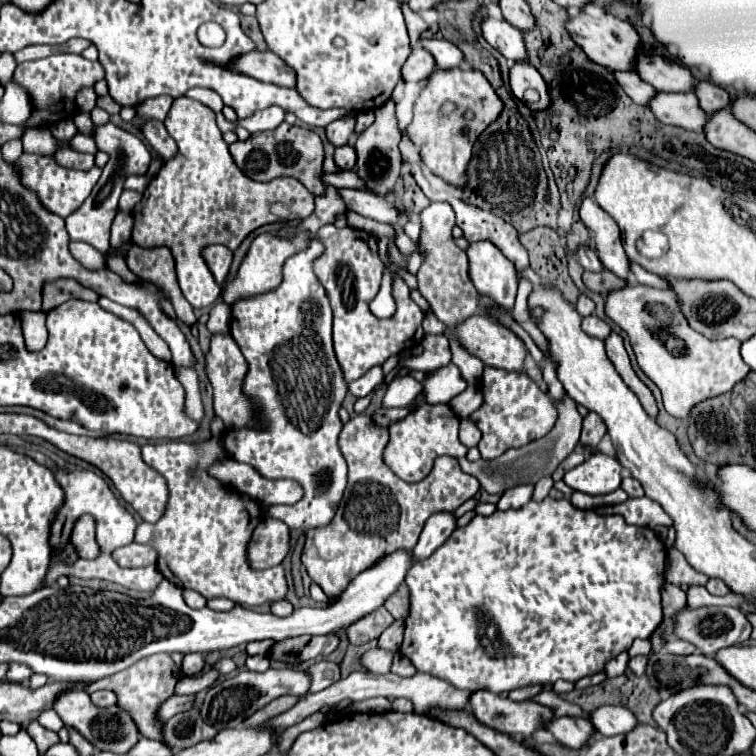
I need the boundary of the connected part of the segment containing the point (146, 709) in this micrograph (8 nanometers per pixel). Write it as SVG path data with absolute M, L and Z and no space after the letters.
M153 654L145 660L139 660L137 664L129 666L127 670L117 672L115 676L109 676L109 678L103 678L103 680L89 684L87 692L93 694L95 690L115 690L119 696L119 706L125 708L133 716L133 720L137 720L139 732L145 738L163 742L163 722L159 722L157 710L167 698L171 698L175 694L177 682L179 682L179 668L171 660L171 656L169 654Z

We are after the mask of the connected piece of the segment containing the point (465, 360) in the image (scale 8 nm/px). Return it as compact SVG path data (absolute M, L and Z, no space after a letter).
M451 338L451 352L453 352L453 364L457 364L457 368L461 370L463 378L467 380L467 384L469 384L469 386L475 386L475 384L481 380L481 376L483 376L485 364L483 364L479 358L471 356L469 352L465 352L465 350L457 344L455 338Z

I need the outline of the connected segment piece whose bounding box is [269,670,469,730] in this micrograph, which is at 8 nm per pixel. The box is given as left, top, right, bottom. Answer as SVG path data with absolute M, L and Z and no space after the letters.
M369 670L365 672L353 672L349 674L347 678L335 682L333 686L317 692L317 694L309 694L305 698L301 698L291 710L275 716L273 720L269 720L269 726L273 728L279 728L279 730L285 730L293 724L299 724L301 720L305 720L307 716L319 712L323 706L333 706L333 704L339 704L339 702L349 702L351 704L357 704L365 698L375 698L375 696L383 696L383 698L389 698L389 700L395 700L395 698L409 698L413 704L415 704L415 712L417 714L425 714L431 706L441 706L441 708L465 708L467 702L469 702L469 692L465 690L457 690L453 688L447 680L441 680L441 678L435 678L435 676L429 676L429 674L423 674L423 672L417 672L413 678L401 678L397 674L373 674Z

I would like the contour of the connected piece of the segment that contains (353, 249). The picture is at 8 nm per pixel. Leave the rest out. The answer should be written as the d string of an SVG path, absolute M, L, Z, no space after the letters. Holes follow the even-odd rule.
M329 224L319 232L325 244L325 256L315 262L315 274L325 286L333 308L333 348L347 382L357 380L373 366L381 366L389 356L405 348L415 348L423 340L423 312L411 300L405 282L395 276L395 302L397 312L391 320L379 320L371 314L369 302L377 296L383 276L383 262L377 254L377 240L353 228L335 228ZM373 244L373 250L369 248Z

